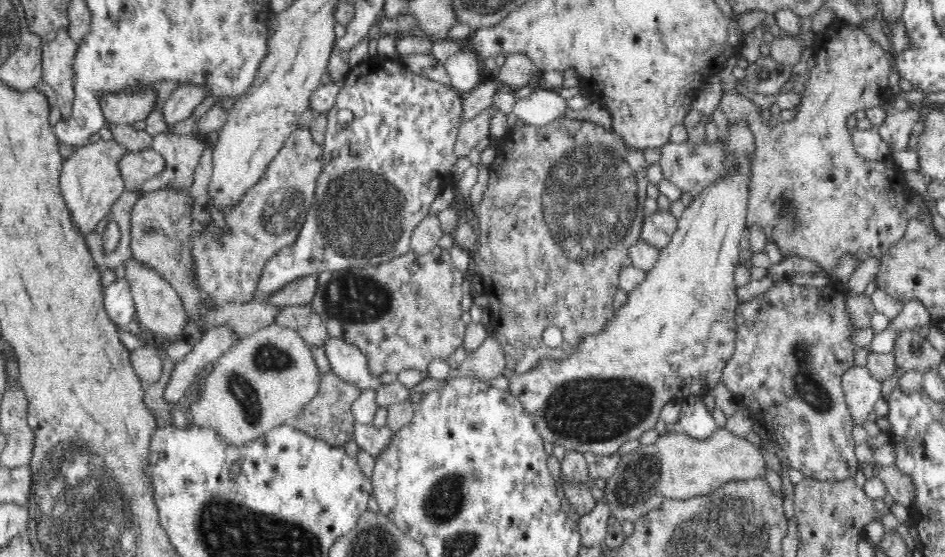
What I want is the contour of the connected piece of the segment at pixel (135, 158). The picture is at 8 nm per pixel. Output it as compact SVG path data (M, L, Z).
M152 148L140 151L127 151L118 160L118 169L126 191L137 192L141 186L150 181L152 176L158 175L164 168L164 157Z

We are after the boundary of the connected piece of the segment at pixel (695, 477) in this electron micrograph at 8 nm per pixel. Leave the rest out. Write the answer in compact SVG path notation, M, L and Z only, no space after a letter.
M725 428L717 429L705 439L691 438L680 429L673 433L666 432L664 436L659 436L654 443L640 444L634 450L621 456L614 474L606 479L603 489L604 502L618 521L630 520L634 523L638 516L658 508L664 499L686 500L700 497L720 488L722 484L732 482L732 480L748 480L763 476L765 462L760 454L761 450L763 449L756 447L746 437L735 436Z

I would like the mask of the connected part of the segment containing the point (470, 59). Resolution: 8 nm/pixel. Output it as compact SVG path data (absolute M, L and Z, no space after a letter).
M474 50L461 51L447 58L444 65L452 88L465 95L480 85L479 58Z

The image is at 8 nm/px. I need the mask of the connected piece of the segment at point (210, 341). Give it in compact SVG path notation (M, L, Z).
M225 326L208 329L192 343L192 351L184 360L176 363L162 392L163 406L180 404L198 375L208 369L208 364L217 360L224 352L237 344L237 336Z

